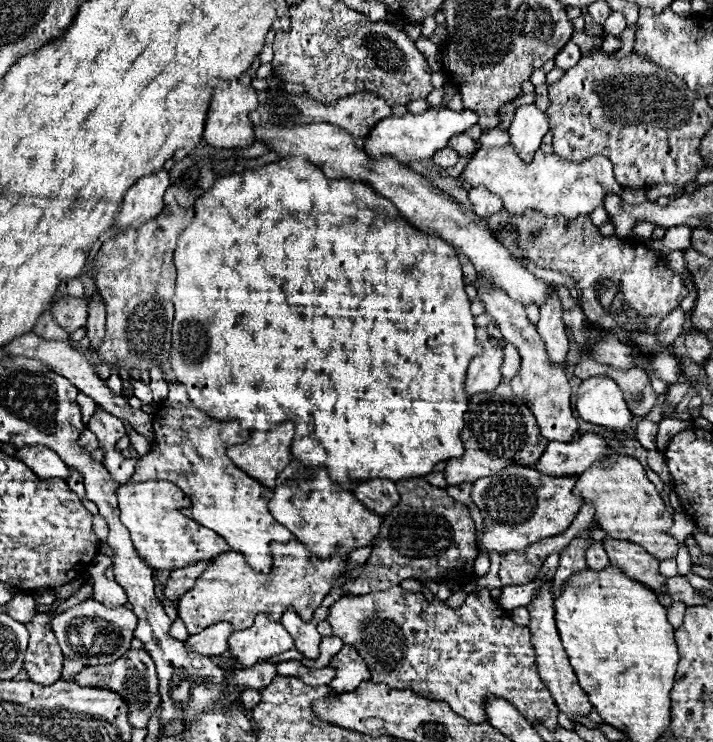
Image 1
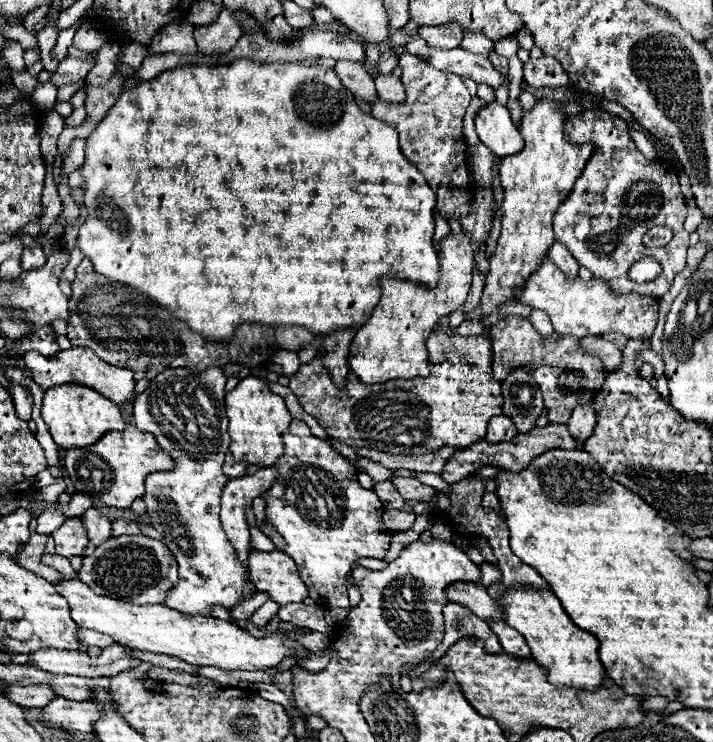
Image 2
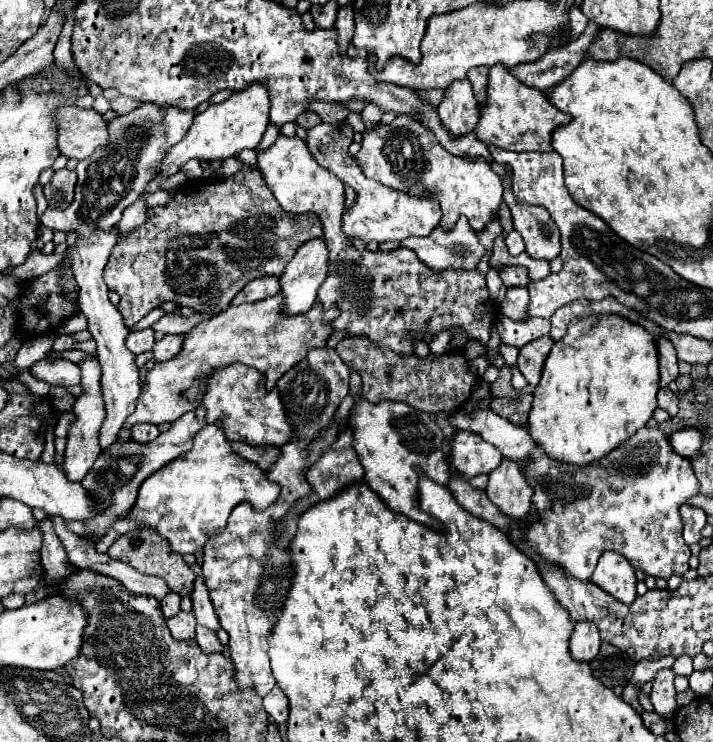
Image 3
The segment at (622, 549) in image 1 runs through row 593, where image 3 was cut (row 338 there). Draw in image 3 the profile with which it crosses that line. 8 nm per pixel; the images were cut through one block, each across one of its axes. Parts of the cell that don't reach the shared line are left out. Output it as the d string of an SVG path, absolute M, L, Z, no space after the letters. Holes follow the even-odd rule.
M658 338L658 364L660 364L660 386L666 388L678 376L678 358L668 338Z

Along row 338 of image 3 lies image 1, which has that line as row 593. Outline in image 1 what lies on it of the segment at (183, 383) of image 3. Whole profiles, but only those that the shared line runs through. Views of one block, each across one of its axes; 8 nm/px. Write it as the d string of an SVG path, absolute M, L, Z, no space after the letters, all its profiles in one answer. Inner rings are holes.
M300 540L288 544L272 542L272 572L254 572L240 552L224 552L200 574L194 588L180 596L178 616L184 622L188 634L202 632L210 624L230 622L234 630L244 630L254 624L256 614L264 612L272 620L280 620L286 608L294 608L304 622L312 620L314 610L322 604L324 596L330 592L332 582L340 578L346 566L346 554L334 554L328 560L318 560Z

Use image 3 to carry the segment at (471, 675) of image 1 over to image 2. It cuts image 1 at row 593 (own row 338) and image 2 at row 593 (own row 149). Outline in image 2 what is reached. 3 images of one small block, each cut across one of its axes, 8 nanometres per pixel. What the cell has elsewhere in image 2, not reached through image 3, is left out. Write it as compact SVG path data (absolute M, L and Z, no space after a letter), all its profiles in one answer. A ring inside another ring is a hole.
M252 550L248 556L248 570L256 590L268 592L270 600L278 604L302 602L308 596L308 588L300 580L294 560L280 550Z

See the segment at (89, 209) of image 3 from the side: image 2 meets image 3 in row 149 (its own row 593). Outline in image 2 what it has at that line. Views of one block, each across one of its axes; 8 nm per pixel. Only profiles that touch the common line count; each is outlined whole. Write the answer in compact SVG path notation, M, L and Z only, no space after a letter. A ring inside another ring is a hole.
M134 534L110 538L96 548L92 556L84 558L78 578L96 594L118 598L130 604L164 604L170 590L178 584L178 564L172 552L160 540Z

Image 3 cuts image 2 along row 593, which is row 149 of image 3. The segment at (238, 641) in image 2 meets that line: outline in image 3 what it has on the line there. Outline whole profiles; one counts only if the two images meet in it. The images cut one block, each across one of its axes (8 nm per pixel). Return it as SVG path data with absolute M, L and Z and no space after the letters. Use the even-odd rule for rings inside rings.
M58 106L58 148L64 156L84 160L98 146L108 142L106 122L102 114L78 106Z

